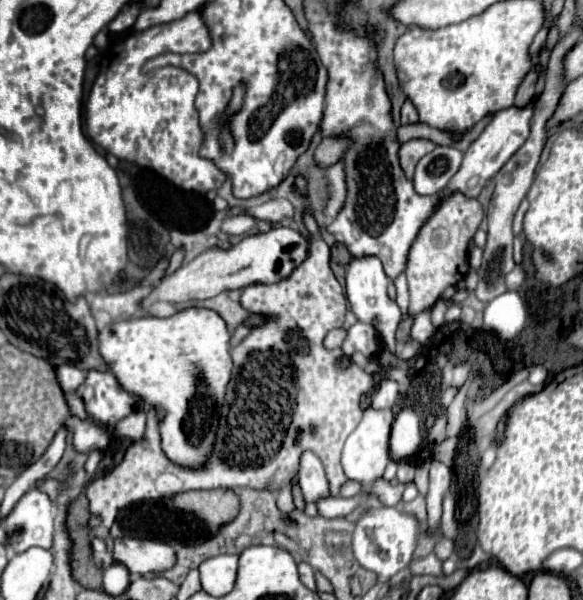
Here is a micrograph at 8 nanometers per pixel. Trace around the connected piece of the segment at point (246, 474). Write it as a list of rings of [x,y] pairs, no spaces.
[[[304,213],[304,223],[310,231],[308,259],[298,265],[288,279],[270,287],[254,285],[242,291],[242,307],[264,317],[264,325],[252,329],[250,335],[230,351],[234,367],[226,387],[210,463],[198,467],[198,471],[170,463],[160,447],[160,413],[150,407],[144,437],[128,447],[126,457],[114,471],[86,485],[90,511],[100,517],[94,537],[106,539],[118,511],[130,503],[172,497],[194,489],[266,489],[276,493],[278,509],[290,513],[294,511],[292,483],[298,479],[300,457],[306,449],[324,463],[332,495],[336,497],[340,493],[340,487],[348,481],[340,465],[342,445],[362,419],[364,409],[360,401],[372,391],[374,377],[346,359],[342,349],[330,351],[324,347],[326,333],[344,325],[346,297],[344,287],[330,269],[330,247],[320,239],[310,213]]]

